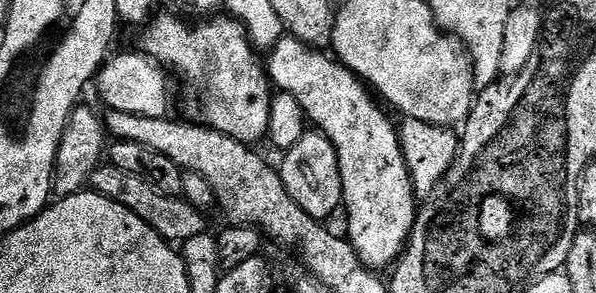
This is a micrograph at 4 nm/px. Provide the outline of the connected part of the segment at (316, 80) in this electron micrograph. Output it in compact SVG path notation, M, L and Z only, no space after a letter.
M281 38L279 44L275 44L267 54L269 80L278 91L295 96L295 100L299 100L299 108L303 108L306 119L312 125L314 122L317 125L314 127L320 133L326 134L337 149L341 173L341 200L344 213L349 213L347 237L359 260L363 260L363 264L370 268L389 268L400 259L419 209L419 201L417 202L416 196L413 195L415 183L409 178L405 153L401 150L401 135L395 122L381 111L382 103L374 97L370 87L353 71L342 66L336 57L326 54L298 38Z

